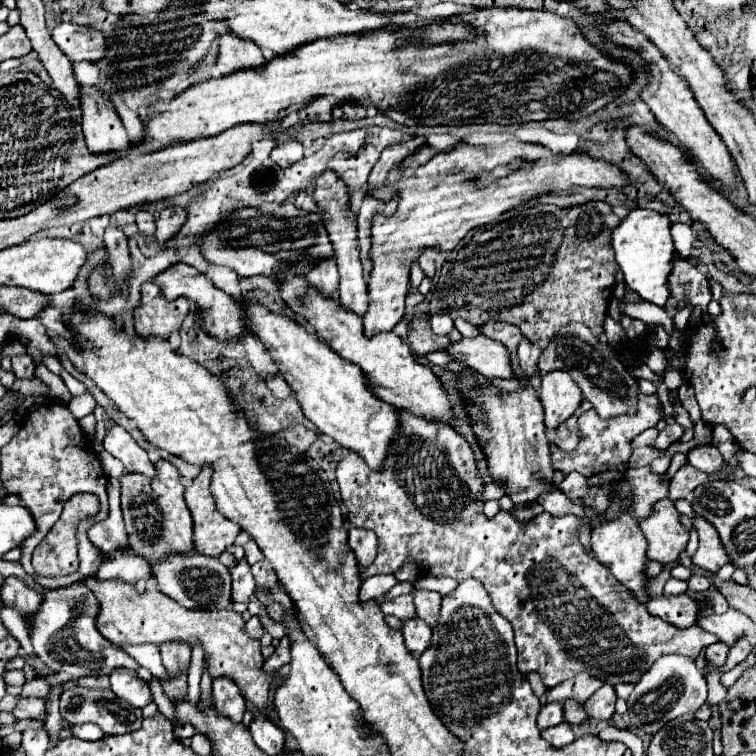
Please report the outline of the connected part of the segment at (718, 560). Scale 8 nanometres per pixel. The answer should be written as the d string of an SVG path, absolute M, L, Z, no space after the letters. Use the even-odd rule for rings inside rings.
M694 517L694 527L698 529L700 545L692 557L692 563L716 573L722 565L730 563L730 557L728 557L726 549L722 547L718 531L714 527L710 527L708 521L702 521L702 517Z

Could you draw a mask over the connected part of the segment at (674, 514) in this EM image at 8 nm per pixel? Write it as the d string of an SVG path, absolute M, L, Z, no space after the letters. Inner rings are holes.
M660 499L640 529L648 539L648 559L674 563L686 549L688 529L680 523L680 513L670 499Z

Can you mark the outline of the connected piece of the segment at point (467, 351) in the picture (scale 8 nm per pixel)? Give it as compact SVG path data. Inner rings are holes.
M478 335L474 339L462 339L448 347L448 355L466 363L468 367L480 371L486 377L514 379L512 359L508 349L486 335Z

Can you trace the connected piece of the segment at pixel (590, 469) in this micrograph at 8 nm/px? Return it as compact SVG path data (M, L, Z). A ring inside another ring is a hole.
M640 393L640 401L638 401L638 411L634 415L622 415L616 419L600 419L594 409L582 413L578 417L578 425L580 425L580 433L582 433L582 441L576 447L576 451L566 453L566 451L552 451L552 463L554 469L560 469L562 473L570 473L570 471L578 471L582 475L586 475L590 479L590 485L608 485L610 489L592 489L582 501L590 507L596 509L596 513L604 513L610 499L614 499L618 493L628 497L630 489L626 485L626 461L630 457L630 439L638 433L642 433L644 429L656 427L660 419L660 401L656 395L642 395Z

